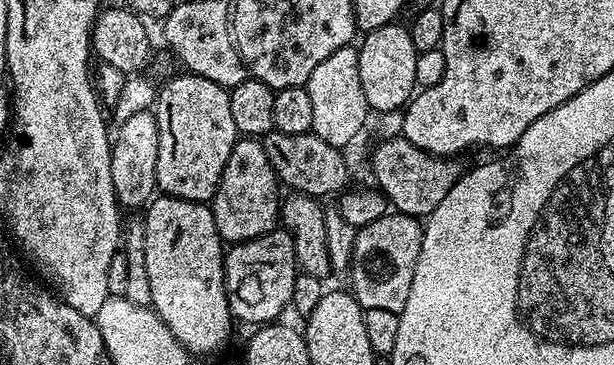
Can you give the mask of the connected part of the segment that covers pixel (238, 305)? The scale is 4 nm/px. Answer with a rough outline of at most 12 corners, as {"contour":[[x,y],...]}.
{"contour":[[278,227],[224,254],[234,318],[278,320],[299,274]]}

